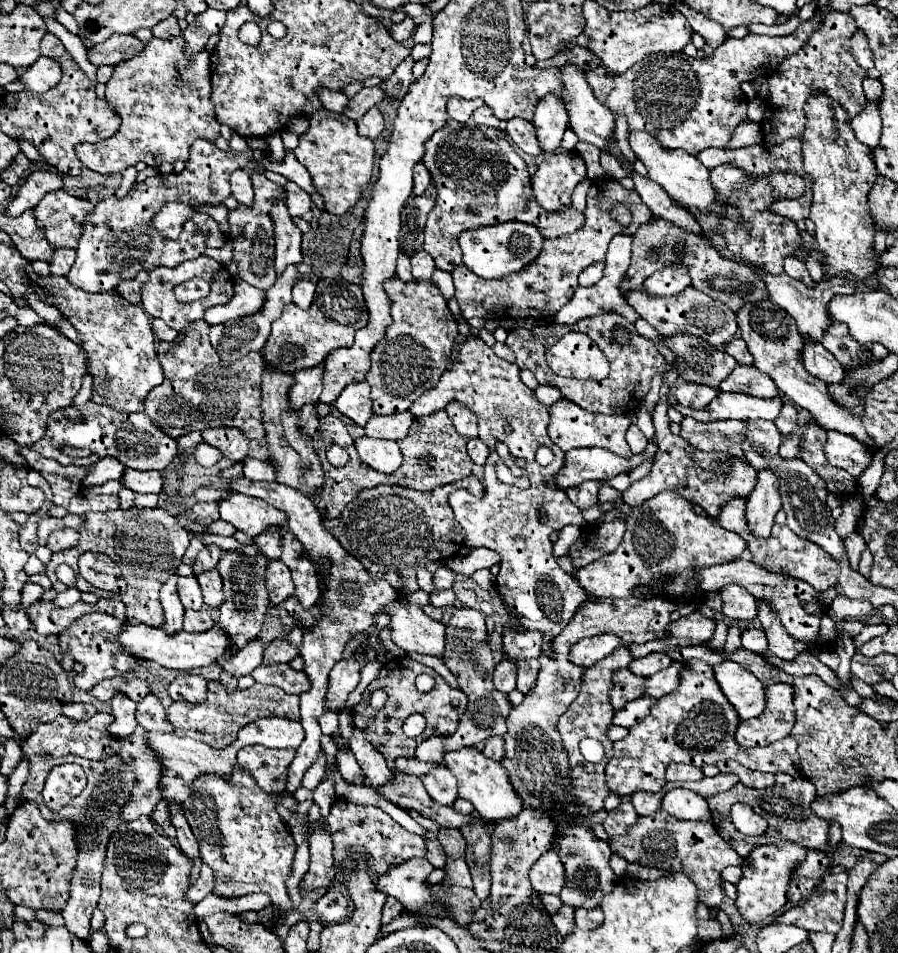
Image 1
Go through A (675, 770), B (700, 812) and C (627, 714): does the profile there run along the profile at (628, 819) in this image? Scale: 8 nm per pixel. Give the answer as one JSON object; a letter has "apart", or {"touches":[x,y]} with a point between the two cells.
{"A":"apart","B":"apart","C":"apart"}

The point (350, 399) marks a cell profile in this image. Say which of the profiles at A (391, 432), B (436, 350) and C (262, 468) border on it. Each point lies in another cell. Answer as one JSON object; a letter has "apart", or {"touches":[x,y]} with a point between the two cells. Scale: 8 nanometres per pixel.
{"A":{"touches":[368,419]},"B":{"touches":[370,395]},"C":"apart"}

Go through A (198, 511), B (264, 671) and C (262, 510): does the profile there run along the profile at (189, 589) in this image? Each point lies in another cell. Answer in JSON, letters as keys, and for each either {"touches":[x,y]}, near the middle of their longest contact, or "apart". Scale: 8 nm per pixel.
{"A":"apart","B":"apart","C":"apart"}

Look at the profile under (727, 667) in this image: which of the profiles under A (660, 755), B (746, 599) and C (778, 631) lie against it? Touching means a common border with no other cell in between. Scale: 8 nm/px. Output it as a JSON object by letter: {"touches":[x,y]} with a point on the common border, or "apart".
{"A":{"touches":[725,695]},"B":"apart","C":"apart"}

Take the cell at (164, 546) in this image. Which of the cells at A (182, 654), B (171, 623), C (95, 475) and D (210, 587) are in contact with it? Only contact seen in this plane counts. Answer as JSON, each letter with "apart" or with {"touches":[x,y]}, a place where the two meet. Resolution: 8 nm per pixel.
{"A":{"touches":[145,623]},"B":{"touches":[159,600]},"C":"apart","D":"apart"}

